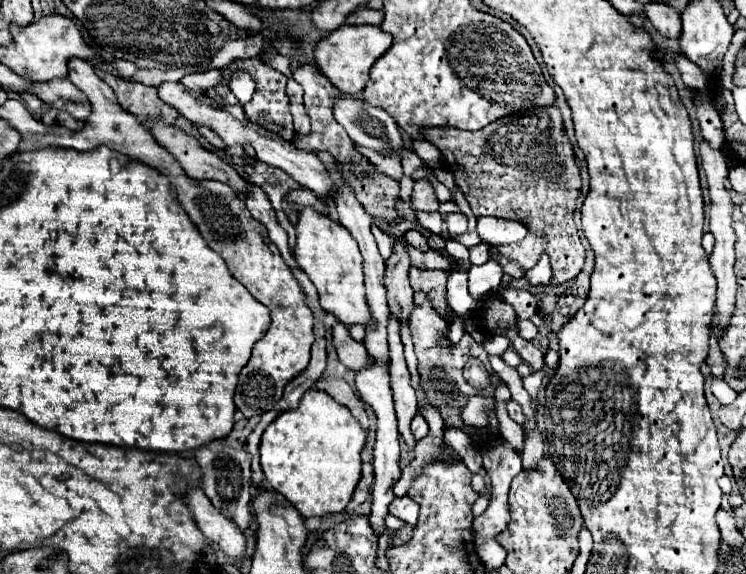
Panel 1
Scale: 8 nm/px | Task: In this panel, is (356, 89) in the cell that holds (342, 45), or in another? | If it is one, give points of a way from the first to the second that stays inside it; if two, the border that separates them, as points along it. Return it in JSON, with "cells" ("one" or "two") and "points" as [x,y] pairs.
{"cells":"one","points":[[357,87]]}

